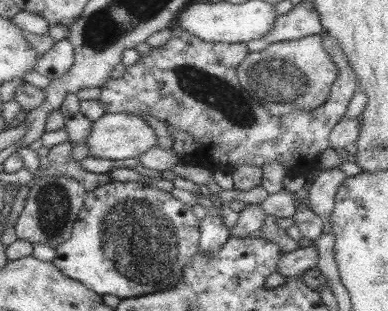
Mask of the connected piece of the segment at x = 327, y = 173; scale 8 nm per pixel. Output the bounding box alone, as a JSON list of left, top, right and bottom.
[308,167,346,220]

